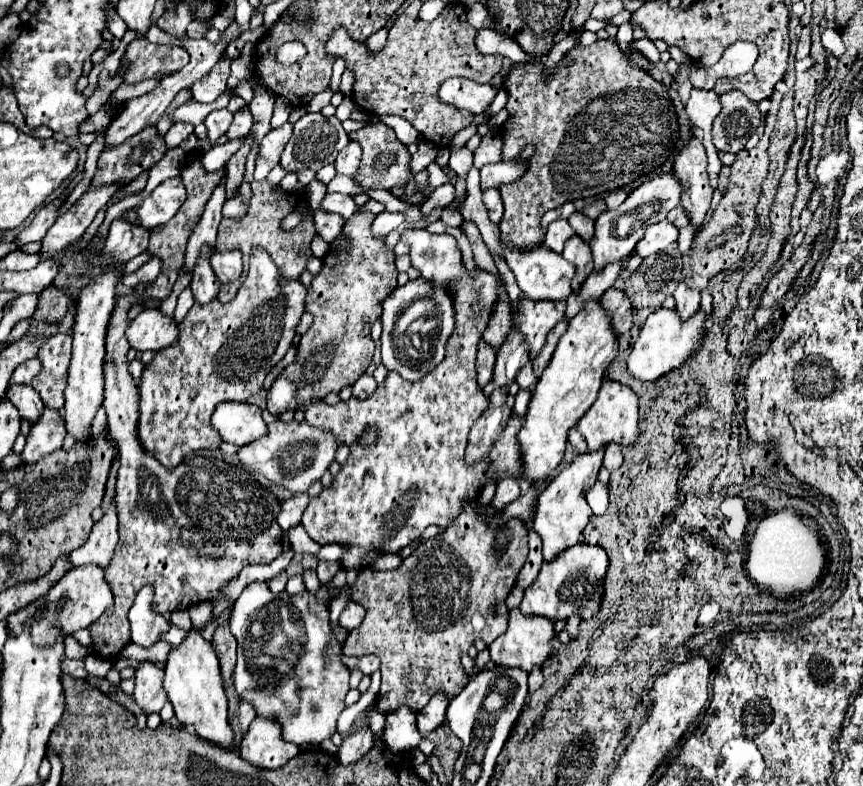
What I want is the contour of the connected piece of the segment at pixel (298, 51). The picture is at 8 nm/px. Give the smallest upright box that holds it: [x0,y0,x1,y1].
[276,41,306,66]

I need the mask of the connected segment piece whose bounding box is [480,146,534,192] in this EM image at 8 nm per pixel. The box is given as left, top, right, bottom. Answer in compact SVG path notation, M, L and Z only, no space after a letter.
M526 146L516 160L500 160L496 164L486 164L480 168L480 190L500 188L502 184L516 182L526 170L534 154L534 146Z

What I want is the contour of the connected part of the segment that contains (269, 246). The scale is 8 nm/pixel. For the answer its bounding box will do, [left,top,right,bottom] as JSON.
[216,180,316,278]

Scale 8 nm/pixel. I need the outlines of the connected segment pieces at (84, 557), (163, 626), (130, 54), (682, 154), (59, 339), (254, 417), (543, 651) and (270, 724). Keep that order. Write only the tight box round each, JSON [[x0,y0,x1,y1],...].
[[70,502,118,568],[130,586,170,648],[122,38,188,84],[674,132,712,230],[32,334,72,410],[212,402,266,446],[488,608,554,672],[240,716,298,768]]

